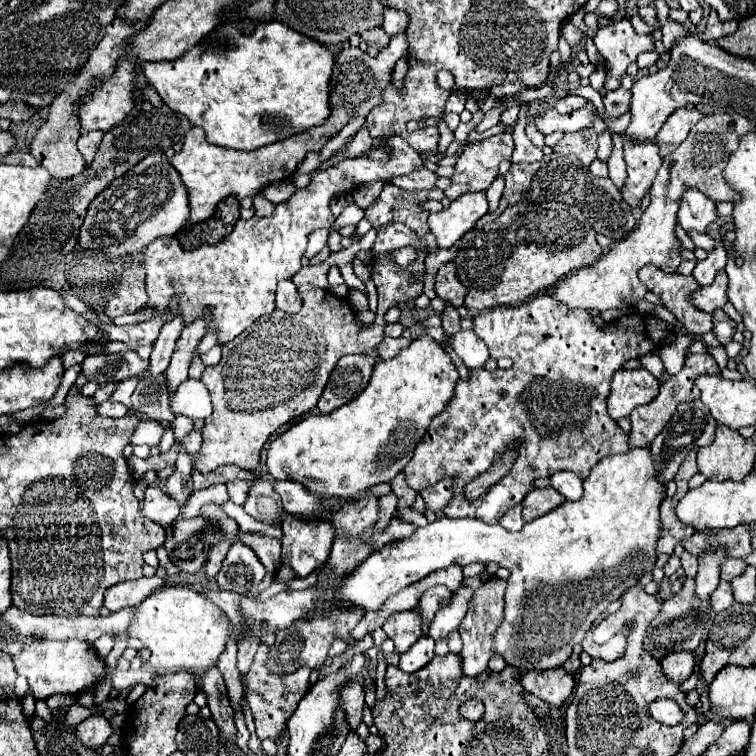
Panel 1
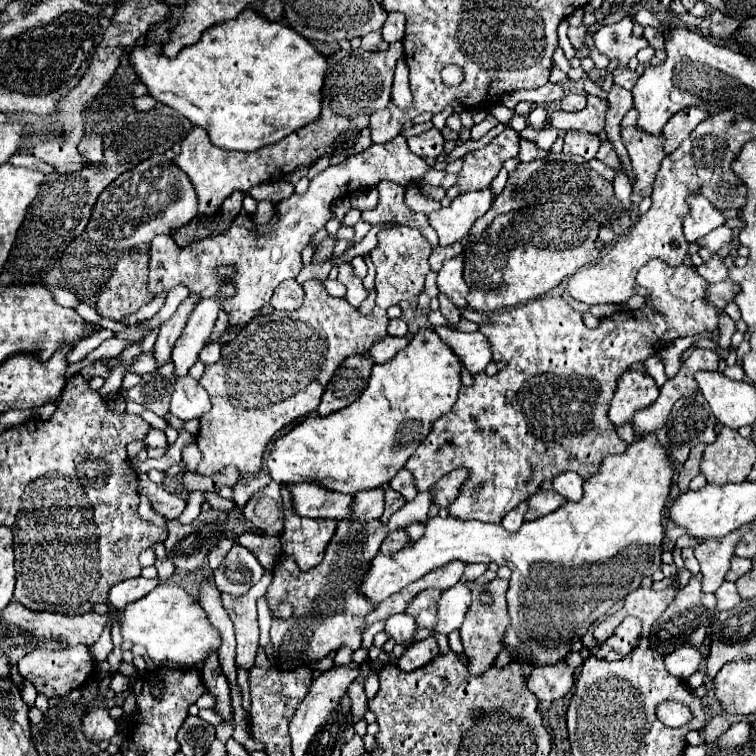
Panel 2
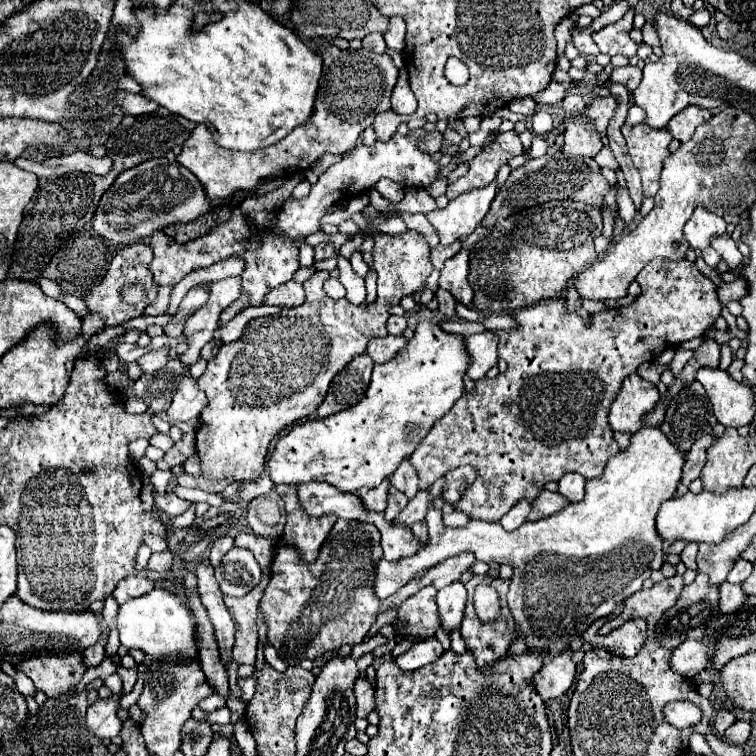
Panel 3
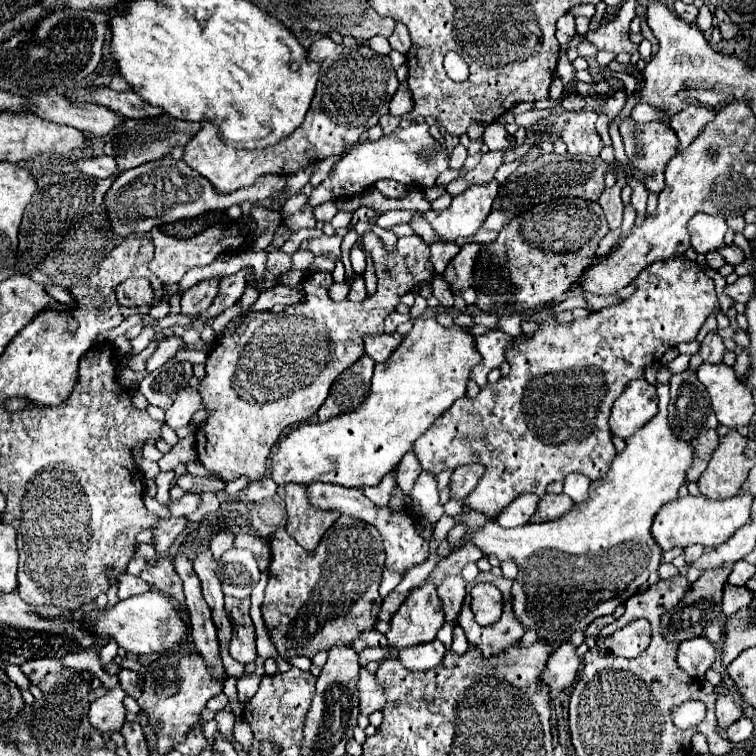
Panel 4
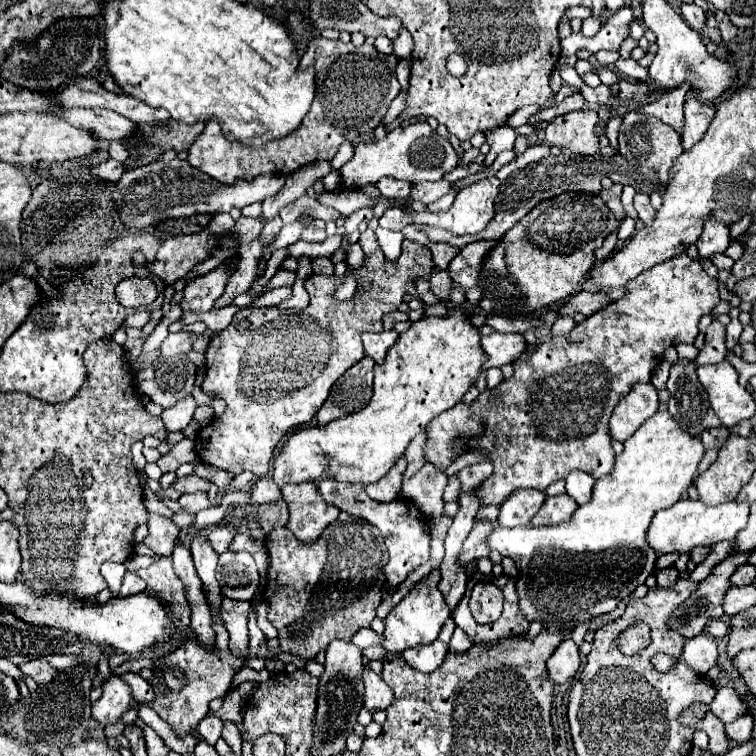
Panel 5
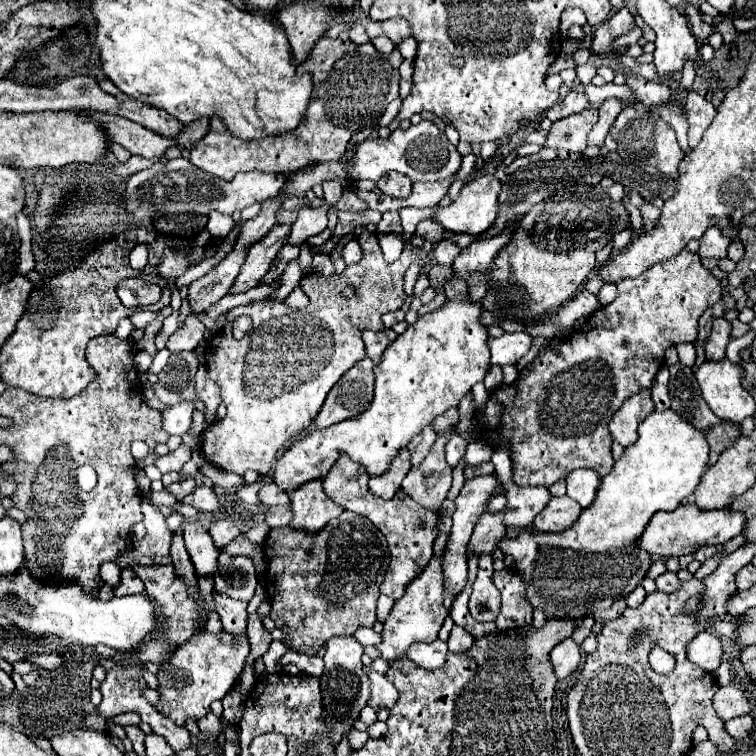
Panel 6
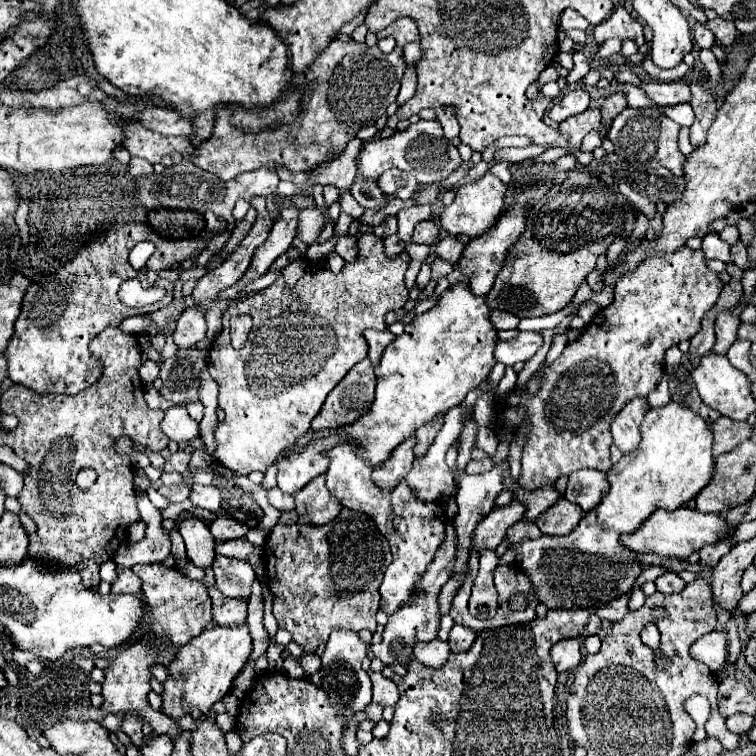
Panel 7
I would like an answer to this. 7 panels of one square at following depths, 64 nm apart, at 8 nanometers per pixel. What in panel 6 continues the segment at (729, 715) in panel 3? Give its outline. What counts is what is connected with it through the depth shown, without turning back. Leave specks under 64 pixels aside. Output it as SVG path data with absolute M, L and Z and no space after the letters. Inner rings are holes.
M728 684L714 694L714 710L726 722L736 716L750 714L750 700L738 686Z

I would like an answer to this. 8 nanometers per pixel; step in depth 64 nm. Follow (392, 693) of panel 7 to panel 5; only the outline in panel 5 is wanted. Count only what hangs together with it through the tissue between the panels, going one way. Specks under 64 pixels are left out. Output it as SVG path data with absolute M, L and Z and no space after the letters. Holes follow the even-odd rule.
M364 668L362 682L364 682L364 708L368 712L386 710L388 704L392 704L392 692L390 692L388 684L384 684L380 674Z

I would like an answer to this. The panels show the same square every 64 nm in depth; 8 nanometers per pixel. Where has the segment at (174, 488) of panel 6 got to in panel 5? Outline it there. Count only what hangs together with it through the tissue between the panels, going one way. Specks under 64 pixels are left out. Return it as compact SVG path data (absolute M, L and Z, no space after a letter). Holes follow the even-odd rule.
M190 474L190 476L178 478L172 486L174 486L178 492L186 494L186 492L208 492L212 484L210 484L208 480L204 480L204 478L198 478L198 476Z

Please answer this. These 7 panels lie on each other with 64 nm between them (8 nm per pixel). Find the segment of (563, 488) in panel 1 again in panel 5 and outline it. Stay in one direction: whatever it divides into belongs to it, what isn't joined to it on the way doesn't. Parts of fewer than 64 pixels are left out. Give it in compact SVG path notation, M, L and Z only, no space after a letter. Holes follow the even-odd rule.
M570 472L566 476L566 494L572 496L578 504L586 504L592 496L592 486L594 486L594 478L588 476L586 472Z

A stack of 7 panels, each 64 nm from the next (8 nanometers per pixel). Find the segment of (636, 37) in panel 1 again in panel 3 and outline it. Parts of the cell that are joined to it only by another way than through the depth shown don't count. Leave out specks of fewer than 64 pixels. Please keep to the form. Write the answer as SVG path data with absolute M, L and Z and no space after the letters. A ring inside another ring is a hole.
M634 10L626 12L622 20L614 22L610 26L604 26L602 30L598 30L598 32L592 34L592 38L594 38L596 46L600 48L600 52L604 52L608 56L616 56L616 54L622 54L626 58L636 56L636 50L638 50L640 44L636 44L630 38L632 18L634 18Z

